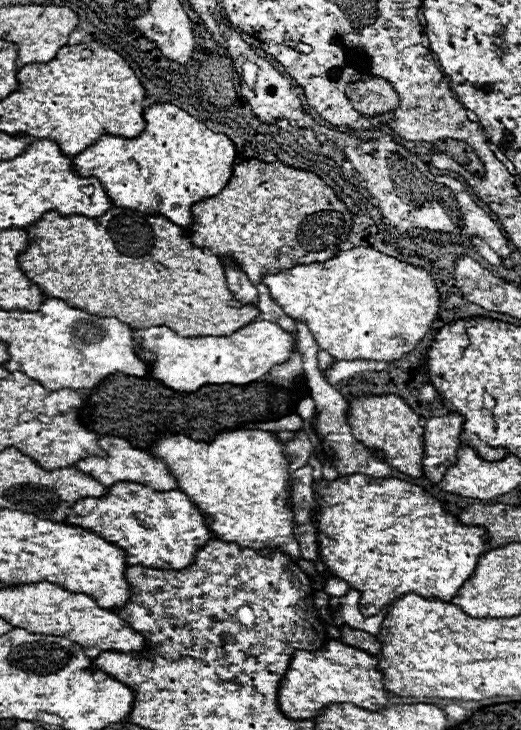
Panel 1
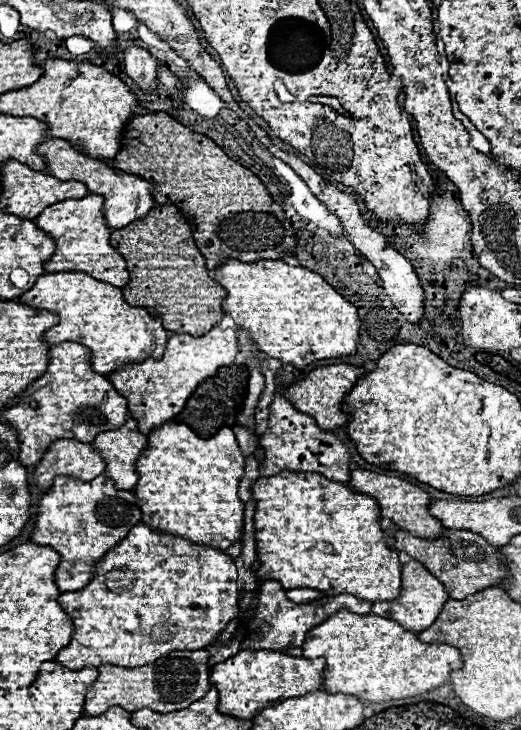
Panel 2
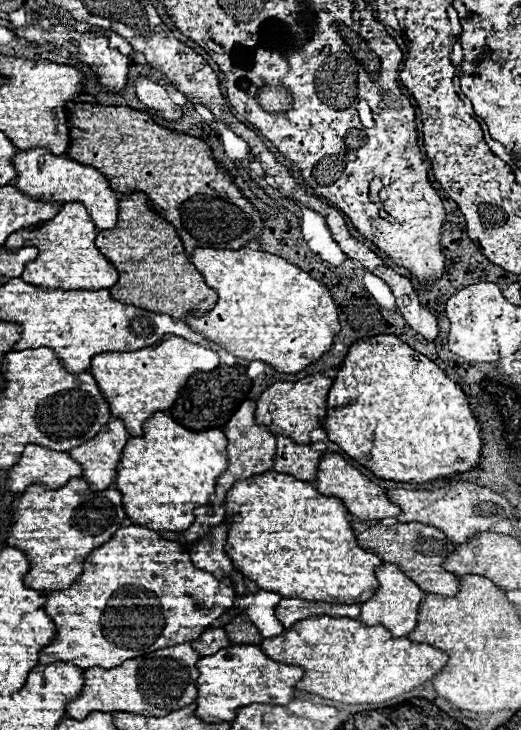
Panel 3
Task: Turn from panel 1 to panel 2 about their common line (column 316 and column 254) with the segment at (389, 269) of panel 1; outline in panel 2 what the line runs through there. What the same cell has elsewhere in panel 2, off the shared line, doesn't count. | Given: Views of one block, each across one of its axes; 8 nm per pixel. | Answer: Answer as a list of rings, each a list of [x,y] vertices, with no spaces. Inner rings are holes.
[[[224,260],[214,270],[214,280],[228,290],[222,310],[230,316],[238,328],[248,330],[252,342],[268,358],[276,358],[282,364],[294,368],[306,368],[308,364],[322,358],[338,358],[356,352],[358,344],[358,316],[356,308],[338,294],[320,274],[314,274],[302,266],[290,266],[284,260],[258,260],[258,262],[238,262]]]

